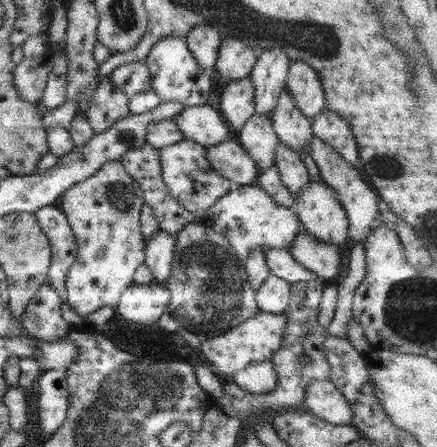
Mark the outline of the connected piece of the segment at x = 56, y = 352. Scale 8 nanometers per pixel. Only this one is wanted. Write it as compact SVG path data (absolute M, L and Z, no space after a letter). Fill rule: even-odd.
M32 337L39 347L39 356L35 360L43 370L66 370L77 359L77 346L72 340L63 337L61 342L45 342Z

